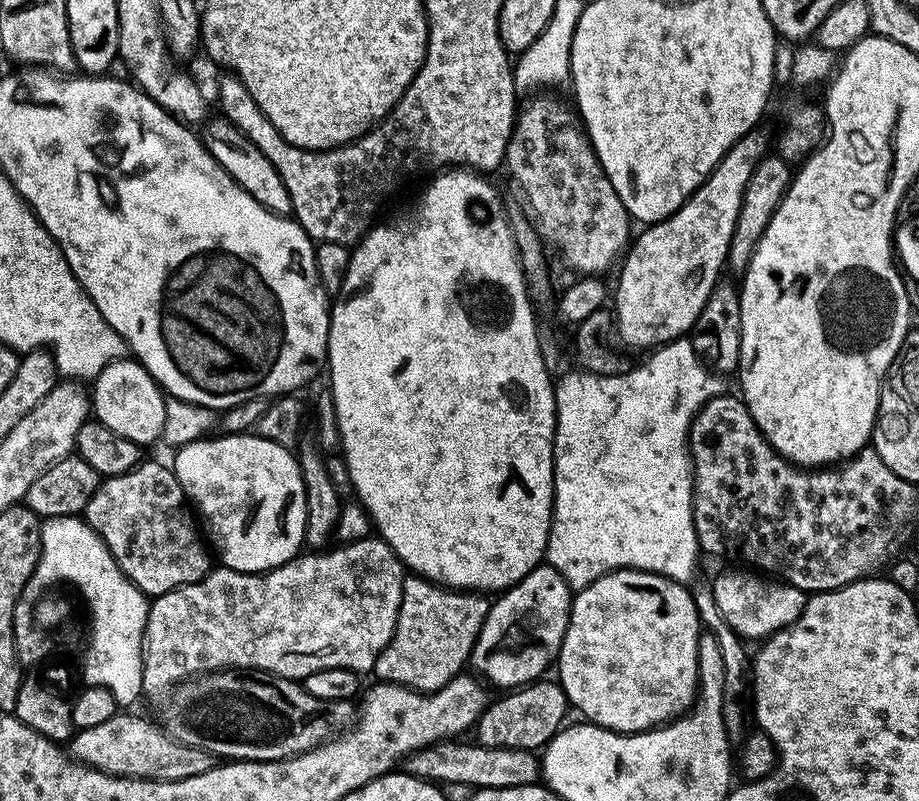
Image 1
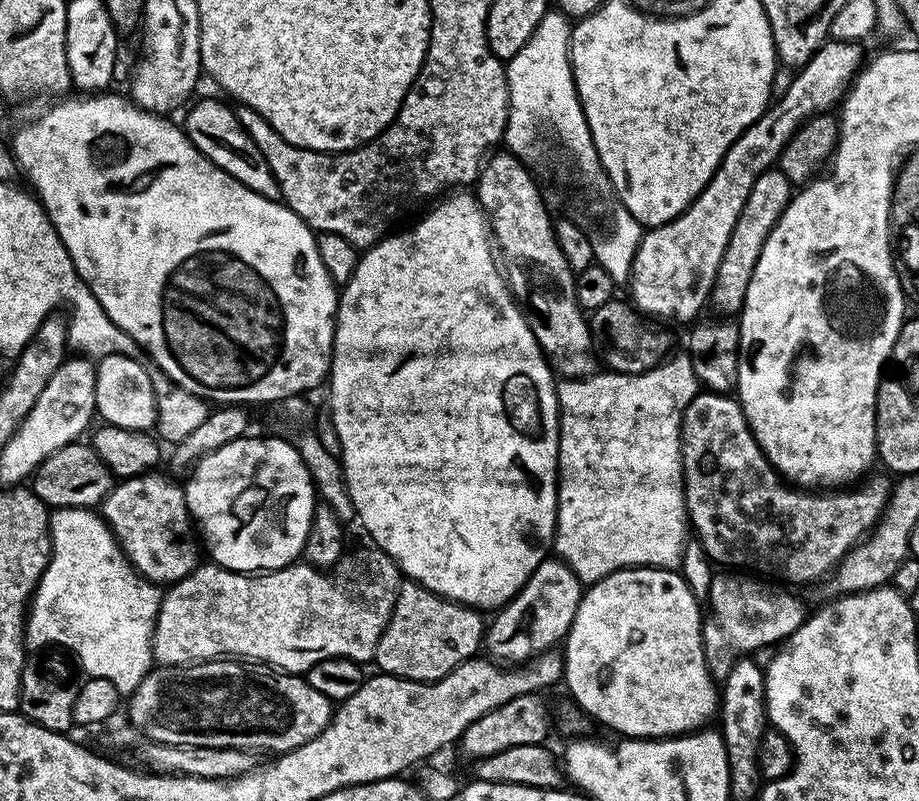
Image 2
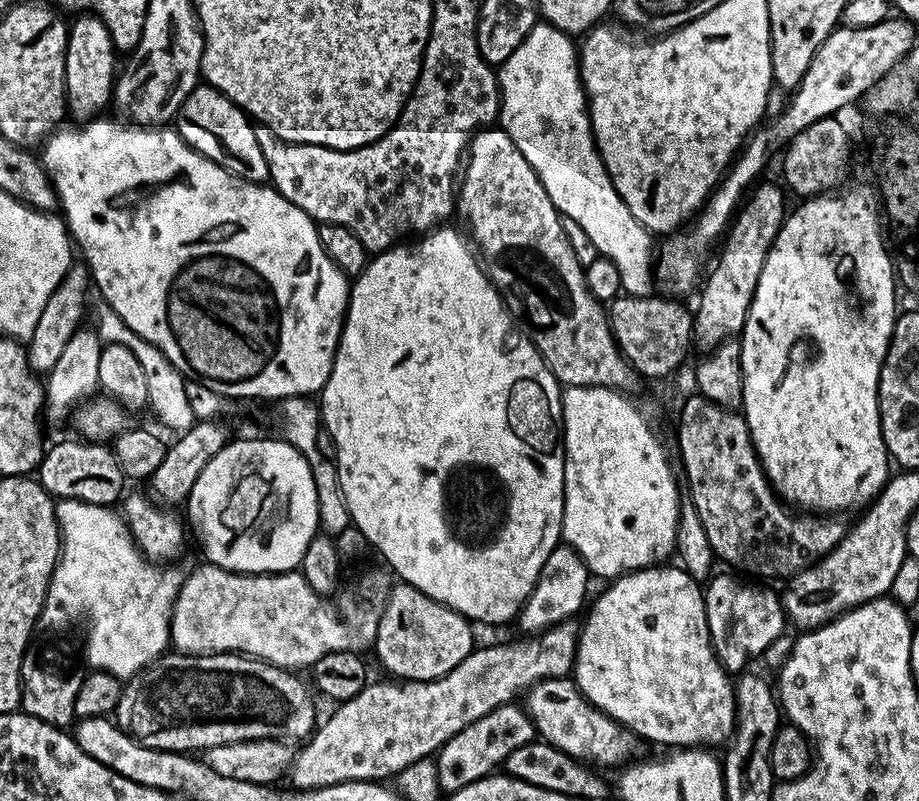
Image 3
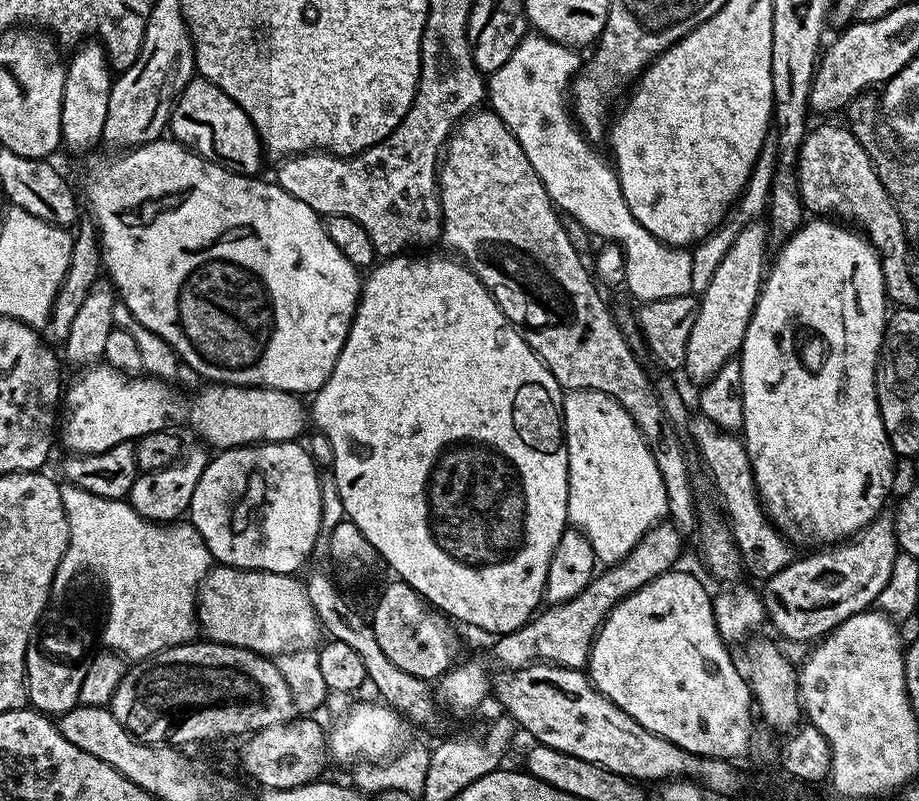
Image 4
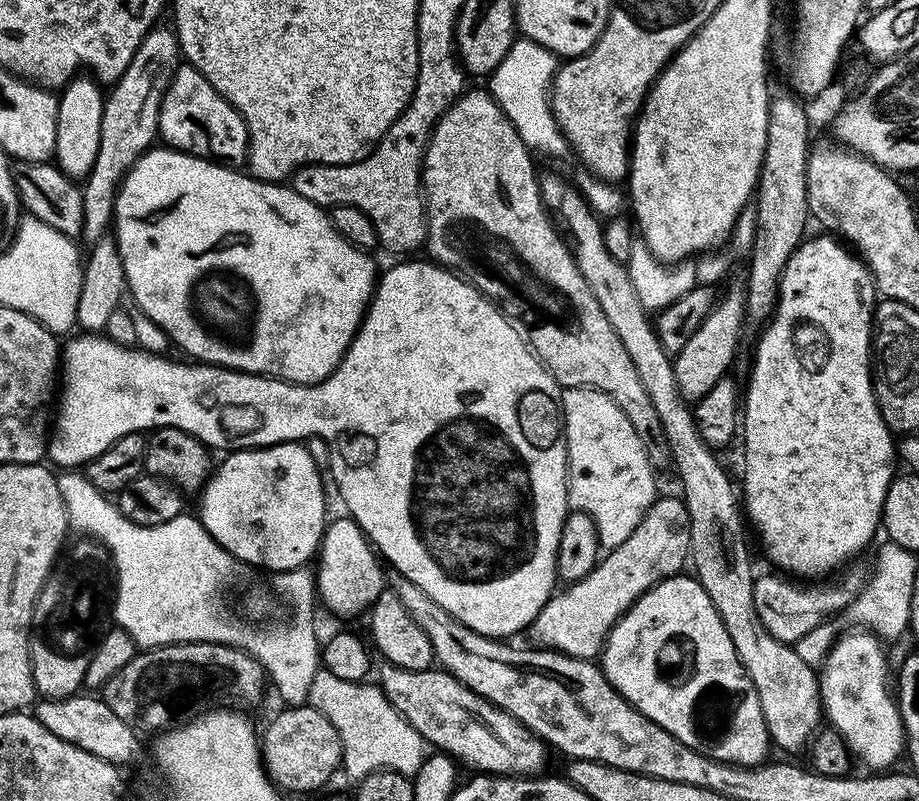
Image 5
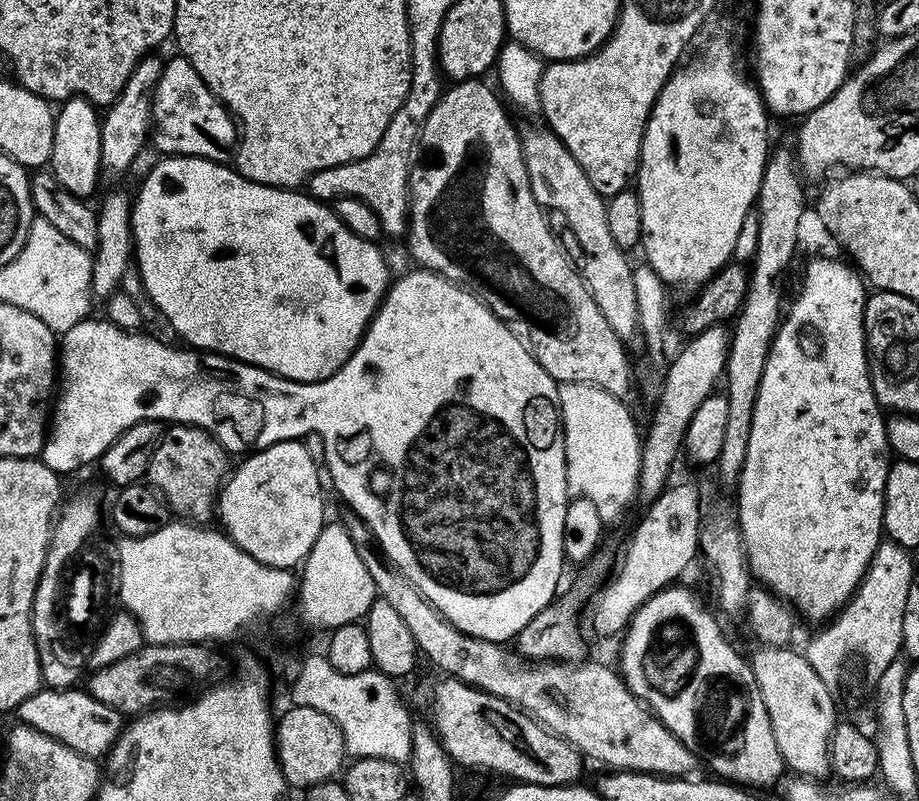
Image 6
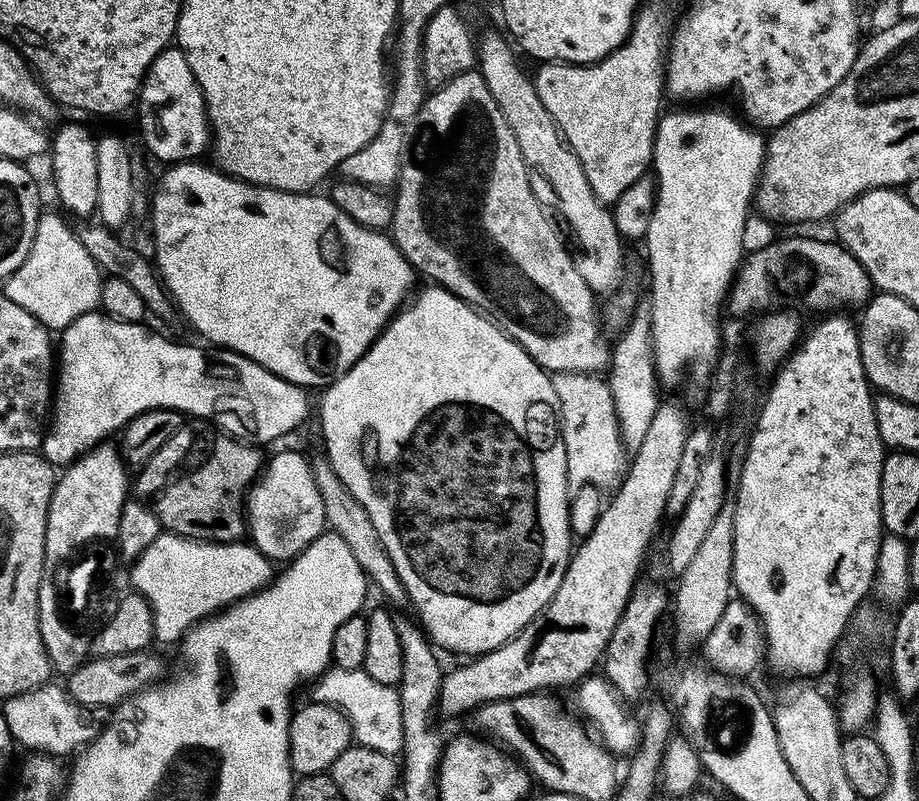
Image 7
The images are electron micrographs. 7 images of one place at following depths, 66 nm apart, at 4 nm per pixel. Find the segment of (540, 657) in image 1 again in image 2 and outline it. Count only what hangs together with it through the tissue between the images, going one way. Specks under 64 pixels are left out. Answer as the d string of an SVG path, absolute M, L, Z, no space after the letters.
M546 558L545 560L542 561L542 563L539 564L537 570L535 570L534 574L532 574L530 578L527 580L526 586L522 588L522 590L515 596L515 598L508 601L508 603L505 604L503 608L499 609L495 613L496 618L493 620L493 622L491 620L485 633L484 644L486 650L488 648L490 652L488 654L493 659L502 661L503 663L506 664L520 664L523 663L525 660L533 658L539 653L553 649L560 641L563 641L567 637L567 632L570 626L573 624L574 614L577 613L577 608L580 605L580 600L583 596L583 593L584 593L583 584L580 583L579 578L574 574L572 568L569 567L568 564L565 564L562 560L558 558Z

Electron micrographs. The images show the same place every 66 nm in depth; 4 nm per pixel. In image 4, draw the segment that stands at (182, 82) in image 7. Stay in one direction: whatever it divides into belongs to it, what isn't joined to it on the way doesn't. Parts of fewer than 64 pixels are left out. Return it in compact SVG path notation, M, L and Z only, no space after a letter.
M193 78L182 90L172 107L168 128L171 139L213 164L221 164L239 176L256 176L259 173L262 145L246 110L206 79Z

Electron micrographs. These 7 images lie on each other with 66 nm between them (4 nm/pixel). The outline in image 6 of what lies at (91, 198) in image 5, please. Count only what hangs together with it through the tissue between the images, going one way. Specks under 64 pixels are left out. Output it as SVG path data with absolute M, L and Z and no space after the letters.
M149 54L139 60L130 74L122 94L103 113L100 122L100 167L105 173L124 172L136 160L136 155L143 150L144 144L150 140L152 122L152 95L158 86L158 78L162 74L165 61L159 60L156 54Z

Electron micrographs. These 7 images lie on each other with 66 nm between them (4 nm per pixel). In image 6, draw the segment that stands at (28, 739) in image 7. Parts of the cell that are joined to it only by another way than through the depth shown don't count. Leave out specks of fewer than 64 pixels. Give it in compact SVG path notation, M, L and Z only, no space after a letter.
M41 687L40 691L30 694L30 698L20 704L18 715L19 723L70 746L70 750L78 754L93 758L103 757L122 731L121 713L98 702L79 687L59 690Z

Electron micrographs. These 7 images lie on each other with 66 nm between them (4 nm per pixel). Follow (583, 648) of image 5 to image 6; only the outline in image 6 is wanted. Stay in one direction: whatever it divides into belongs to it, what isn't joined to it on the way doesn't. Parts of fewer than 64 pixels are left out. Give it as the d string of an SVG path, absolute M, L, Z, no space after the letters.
M688 484L671 488L661 492L649 503L652 505L629 538L624 557L618 560L614 575L595 593L592 628L600 636L619 637L627 629L632 615L656 592L675 585L679 581L676 579L687 570L688 563L697 559L702 515L700 500Z

